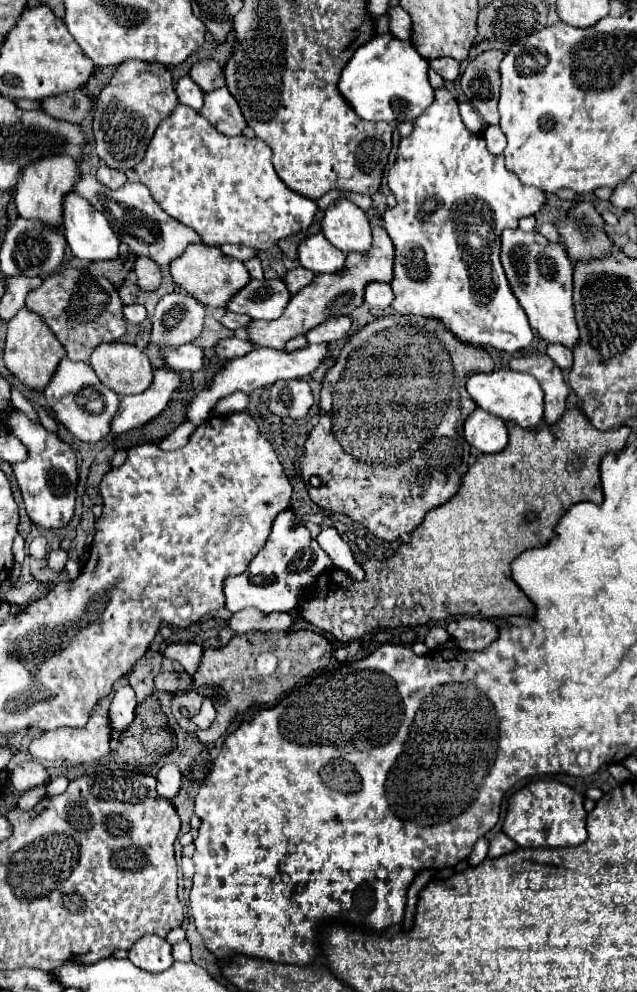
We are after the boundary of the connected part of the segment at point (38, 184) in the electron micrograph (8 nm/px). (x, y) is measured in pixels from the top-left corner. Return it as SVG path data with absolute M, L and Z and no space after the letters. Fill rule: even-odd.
M46 157L42 161L30 163L20 171L16 189L14 189L14 201L18 215L24 219L38 219L44 223L44 227L60 229L62 227L62 201L66 191L72 189L74 179L78 177L78 163L68 157Z

